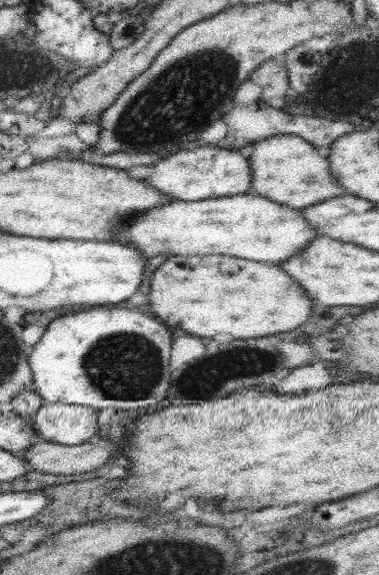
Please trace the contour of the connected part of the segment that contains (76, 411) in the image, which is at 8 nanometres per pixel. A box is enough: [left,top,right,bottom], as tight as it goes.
[31,402,98,445]

